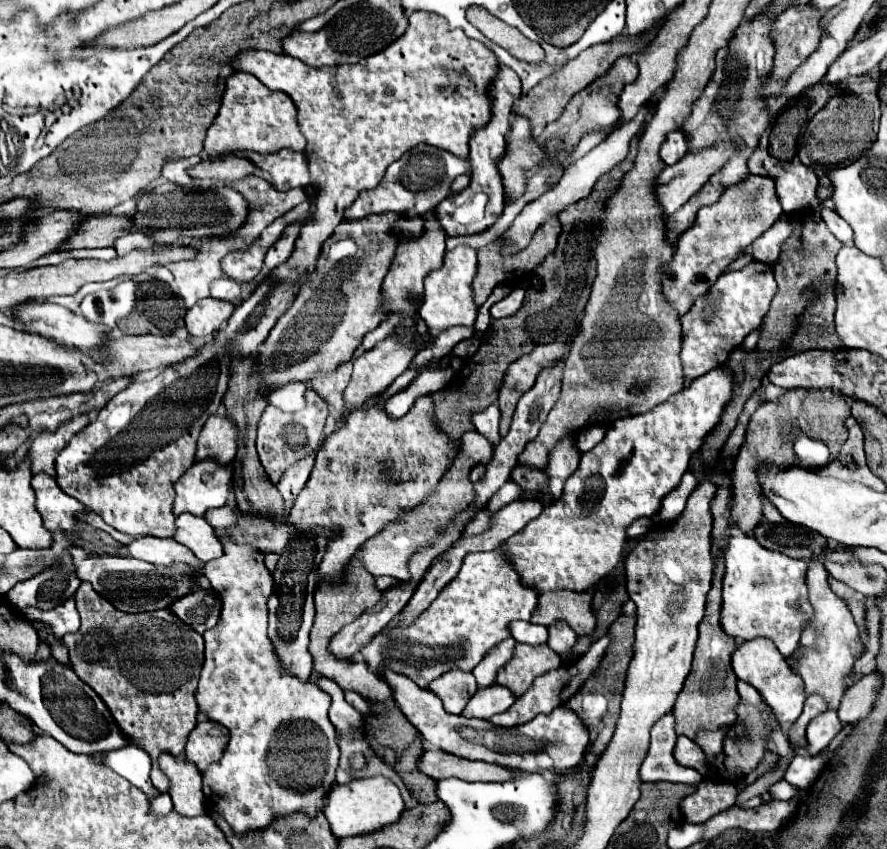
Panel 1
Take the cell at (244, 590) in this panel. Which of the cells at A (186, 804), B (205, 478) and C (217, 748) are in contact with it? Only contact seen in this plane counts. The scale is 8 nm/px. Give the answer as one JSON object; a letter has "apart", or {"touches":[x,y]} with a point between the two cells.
{"A":{"touches":[203,794]},"B":{"touches":[212,508]},"C":{"touches":[226,744]}}

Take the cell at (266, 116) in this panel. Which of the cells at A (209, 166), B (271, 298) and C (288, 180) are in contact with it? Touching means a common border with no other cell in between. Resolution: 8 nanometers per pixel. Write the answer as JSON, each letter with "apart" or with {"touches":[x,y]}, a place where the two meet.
{"A":{"touches":[224,154]},"B":{"touches":[285,94]},"C":{"touches":[273,152]}}

